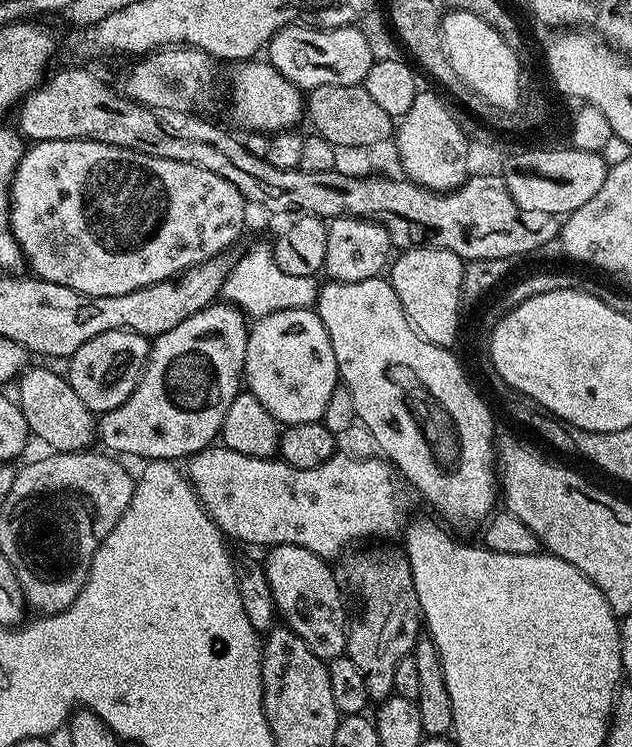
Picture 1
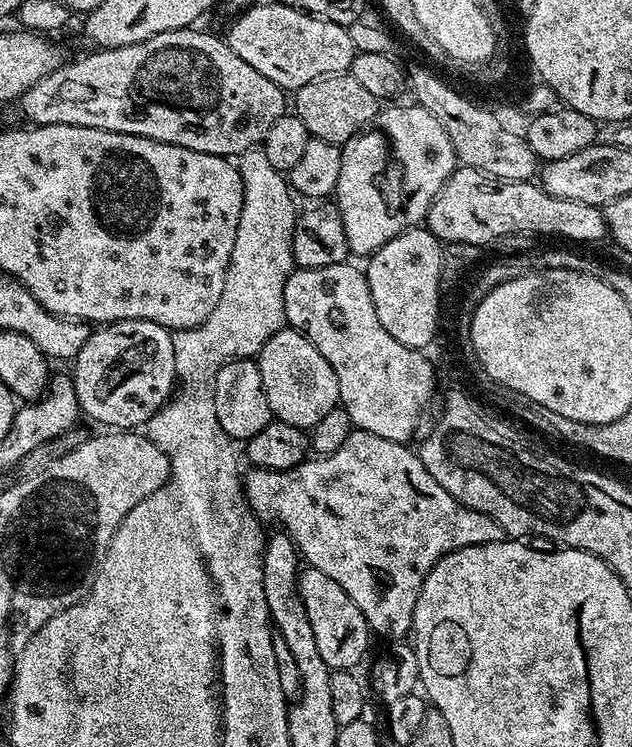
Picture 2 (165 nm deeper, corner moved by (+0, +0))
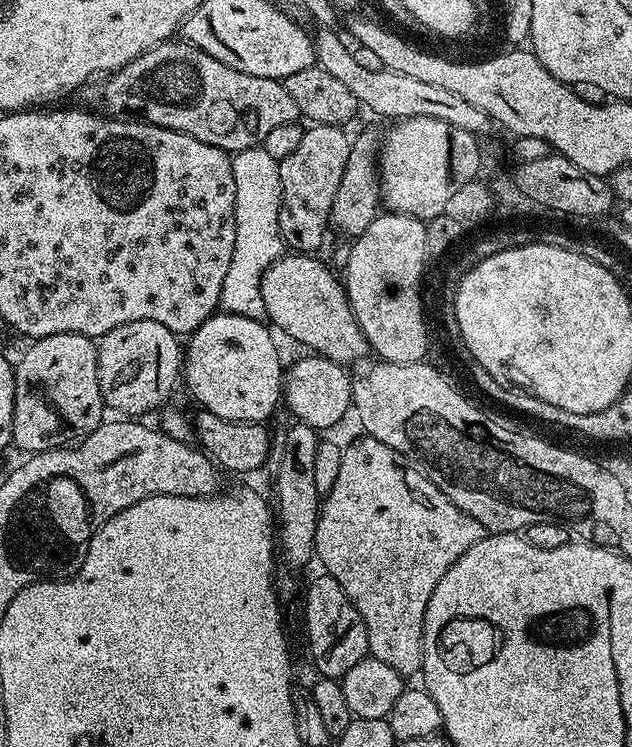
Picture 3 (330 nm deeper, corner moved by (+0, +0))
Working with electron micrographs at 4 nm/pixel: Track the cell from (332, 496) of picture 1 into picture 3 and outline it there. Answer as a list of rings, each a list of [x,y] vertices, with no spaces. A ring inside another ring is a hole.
[[[364,434],[361,437],[361,440],[356,440],[352,445],[344,448],[338,478],[335,479],[334,486],[328,491],[328,495],[323,497],[320,517],[316,523],[314,556],[317,561],[320,559],[324,563],[323,571],[332,576],[334,582],[338,582],[338,586],[342,586],[342,590],[346,590],[346,598],[350,598],[350,602],[358,610],[358,614],[362,614],[362,622],[366,626],[366,638],[368,639],[368,655],[378,658],[378,662],[386,662],[386,666],[398,670],[400,676],[411,678],[415,672],[417,675],[424,666],[424,615],[426,606],[430,602],[430,594],[434,594],[434,586],[438,586],[442,574],[446,574],[446,570],[450,570],[450,566],[454,566],[454,562],[458,562],[458,558],[462,558],[462,554],[466,554],[466,550],[470,550],[470,546],[479,542],[486,533],[482,522],[478,522],[474,518],[470,518],[470,514],[458,510],[458,506],[454,506],[454,502],[450,502],[450,498],[446,498],[446,494],[442,494],[442,490],[438,490],[438,486],[431,484],[419,468],[409,465],[407,458],[401,452],[386,446],[386,442],[378,442],[373,436]]]

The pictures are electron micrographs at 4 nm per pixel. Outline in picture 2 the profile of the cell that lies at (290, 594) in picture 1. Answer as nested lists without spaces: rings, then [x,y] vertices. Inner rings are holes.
[[[305,567],[300,574],[300,597],[306,606],[306,614],[310,618],[310,626],[314,626],[314,642],[318,642],[318,654],[322,654],[322,662],[333,670],[356,670],[368,652],[368,636],[370,629],[366,618],[362,618],[362,610],[350,602],[346,590],[334,582],[334,578],[322,574],[322,570]]]

